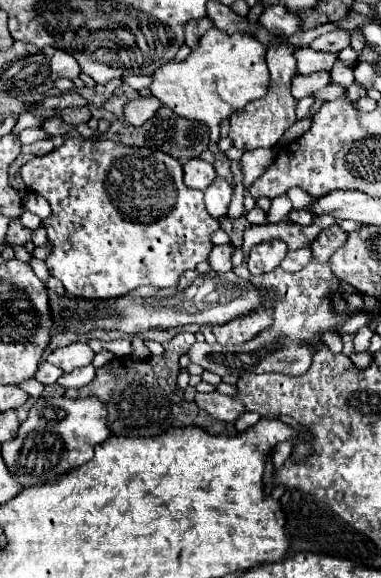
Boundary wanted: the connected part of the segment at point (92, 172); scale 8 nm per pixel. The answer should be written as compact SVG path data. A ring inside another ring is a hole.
M65 139L61 147L57 147L55 151L43 155L43 157L35 157L31 161L27 161L21 167L21 177L23 183L27 185L27 189L35 191L37 195L41 195L43 199L49 201L51 205L51 215L43 221L43 227L47 229L47 239L51 243L51 255L47 255L45 265L49 269L49 273L53 277L57 277L69 295L75 297L119 297L125 295L129 291L133 291L139 285L153 285L153 287L173 287L179 281L179 275L187 269L195 269L199 261L205 261L211 253L211 249L215 247L211 241L211 235L219 229L219 221L211 215L207 215L205 203L203 203L203 191L191 191L185 183L183 183L183 167L177 159L173 159L171 155L163 153L163 151L151 151L151 149L139 149L139 147L127 147L121 143L113 143L113 141L89 141L89 139Z

